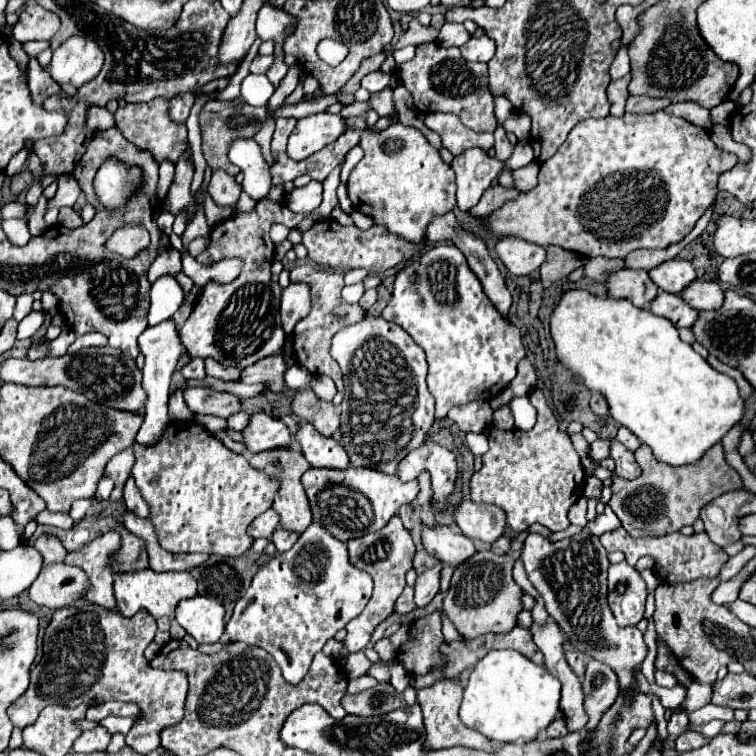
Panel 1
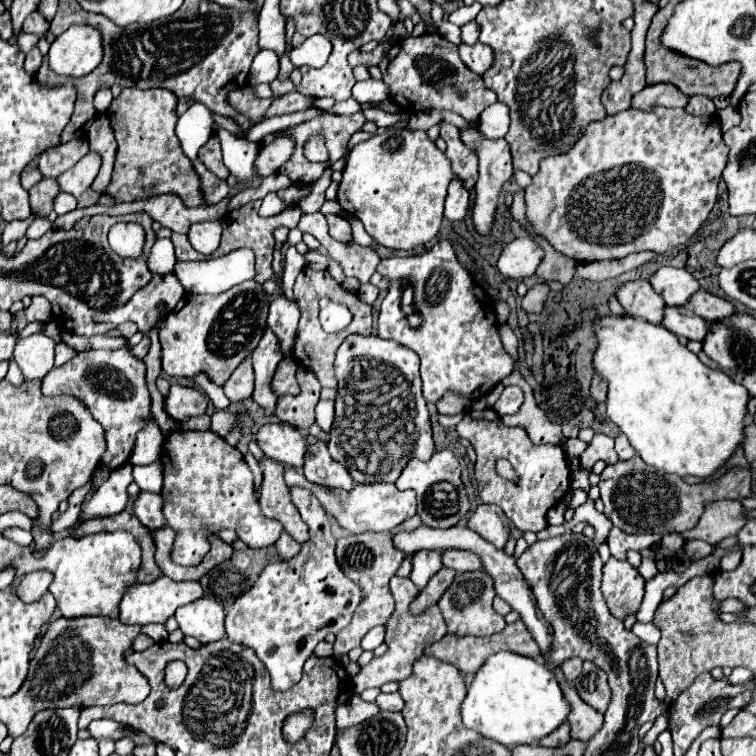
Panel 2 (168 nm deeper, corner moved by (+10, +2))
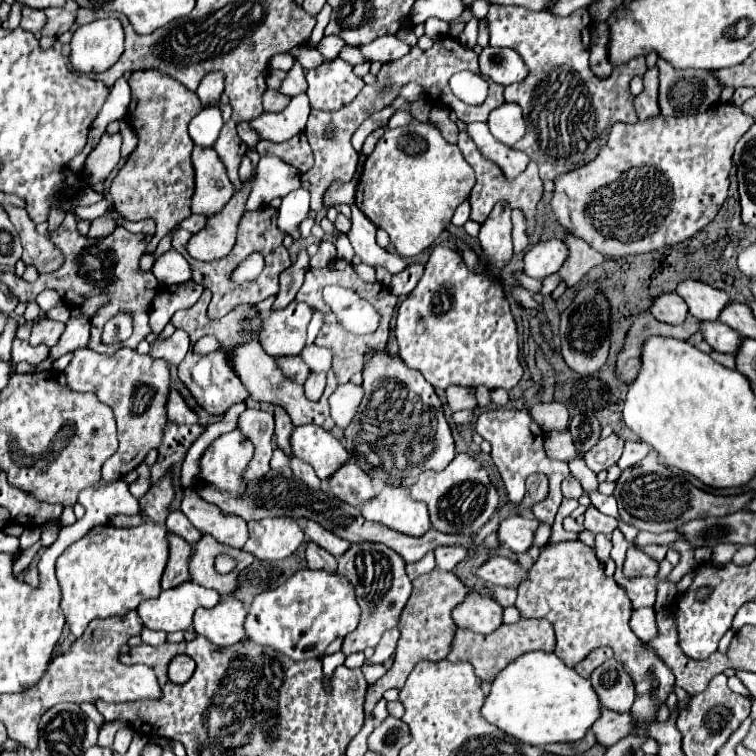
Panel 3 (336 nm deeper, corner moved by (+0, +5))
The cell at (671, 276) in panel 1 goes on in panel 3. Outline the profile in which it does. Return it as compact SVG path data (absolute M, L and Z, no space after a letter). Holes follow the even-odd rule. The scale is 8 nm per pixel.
M690 279L682 281L676 287L676 293L686 301L690 315L696 321L718 321L722 309L726 309L726 305L732 303L728 293Z

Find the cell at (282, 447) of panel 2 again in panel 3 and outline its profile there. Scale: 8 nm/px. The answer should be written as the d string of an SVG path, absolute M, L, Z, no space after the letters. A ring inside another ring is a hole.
M302 425L294 429L292 453L298 459L308 461L322 481L330 479L338 467L350 459L344 445L330 431L324 431L318 425Z

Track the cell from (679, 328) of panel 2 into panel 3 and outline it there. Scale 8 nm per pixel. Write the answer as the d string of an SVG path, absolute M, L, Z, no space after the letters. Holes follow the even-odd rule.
M710 321L710 323L700 323L700 331L704 333L706 343L720 353L728 353L728 355L736 355L742 343L740 333L736 333L734 329L730 329L728 325L720 323L720 321Z

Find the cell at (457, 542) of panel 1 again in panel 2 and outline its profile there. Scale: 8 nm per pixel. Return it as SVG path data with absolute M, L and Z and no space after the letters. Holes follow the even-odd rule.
M448 548L448 550L440 550L442 554L442 562L446 568L452 568L456 572L468 572L468 570L478 570L482 566L480 558L474 552L464 552L464 550L456 550L456 548Z

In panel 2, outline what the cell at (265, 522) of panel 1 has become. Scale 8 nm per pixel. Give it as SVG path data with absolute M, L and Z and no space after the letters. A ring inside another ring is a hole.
M248 516L244 520L240 520L236 534L242 542L246 542L250 548L264 548L270 546L278 540L280 532L284 528L266 516Z

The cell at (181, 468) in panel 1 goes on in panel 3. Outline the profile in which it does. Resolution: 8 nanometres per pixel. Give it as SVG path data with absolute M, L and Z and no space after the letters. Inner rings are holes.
M240 429L218 437L200 461L202 483L212 483L230 493L244 493L246 481L242 479L242 473L252 455L254 445Z

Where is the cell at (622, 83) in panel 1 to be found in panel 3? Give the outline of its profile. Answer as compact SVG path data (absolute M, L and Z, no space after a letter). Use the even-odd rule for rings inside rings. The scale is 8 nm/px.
M656 67L646 71L646 75L644 75L644 93L636 97L634 105L636 105L638 117L642 121L660 115L660 105L658 105L658 69Z

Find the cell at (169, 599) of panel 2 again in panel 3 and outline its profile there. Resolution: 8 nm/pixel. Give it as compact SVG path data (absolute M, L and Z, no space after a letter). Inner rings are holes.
M186 581L180 587L162 591L156 599L144 601L138 607L138 615L148 629L164 633L186 631L198 607L214 607L218 601L220 595L214 589Z

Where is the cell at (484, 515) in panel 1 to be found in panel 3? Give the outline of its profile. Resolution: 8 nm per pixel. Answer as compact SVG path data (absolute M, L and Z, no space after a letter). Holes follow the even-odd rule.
M510 515L500 523L500 541L514 551L516 555L526 553L532 543L534 543L534 533L540 527L540 523L536 519L530 517L522 517L522 515Z

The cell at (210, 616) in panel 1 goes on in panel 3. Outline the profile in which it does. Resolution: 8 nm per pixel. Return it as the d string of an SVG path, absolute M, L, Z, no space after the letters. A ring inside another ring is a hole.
M228 597L212 609L198 609L194 615L194 629L218 647L230 647L246 637L244 633L246 609L242 601Z

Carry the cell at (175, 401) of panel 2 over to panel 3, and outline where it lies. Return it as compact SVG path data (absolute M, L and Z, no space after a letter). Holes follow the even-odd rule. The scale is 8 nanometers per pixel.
M170 391L168 395L168 403L166 403L166 415L168 421L172 423L184 423L184 425L194 425L198 421L198 415L194 411L190 411L190 407L184 403L184 399L180 397L178 391Z

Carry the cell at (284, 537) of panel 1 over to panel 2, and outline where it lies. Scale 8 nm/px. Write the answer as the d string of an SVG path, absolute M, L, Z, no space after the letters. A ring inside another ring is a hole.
M282 532L280 534L280 540L276 540L276 550L278 550L278 554L280 554L280 558L282 560L288 560L288 558L292 558L294 554L298 554L298 550L300 550L300 544L298 542L294 542L286 532Z

